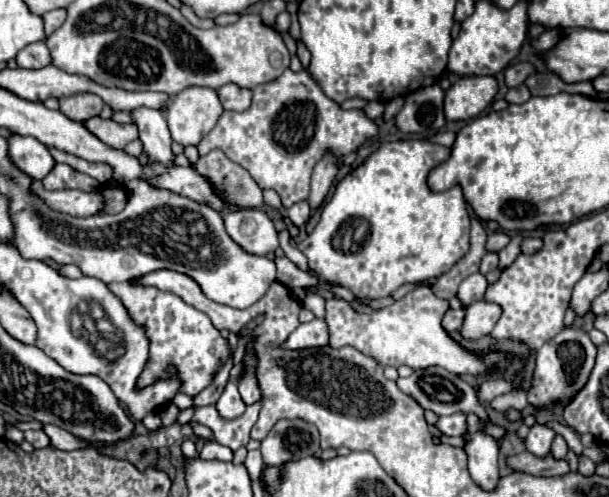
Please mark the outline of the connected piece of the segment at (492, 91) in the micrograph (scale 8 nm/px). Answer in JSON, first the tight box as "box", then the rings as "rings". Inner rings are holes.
{"box":[445,76,497,120],"rings":[[[465,76],[445,92],[447,120],[471,120],[479,116],[497,94],[495,76]]]}

